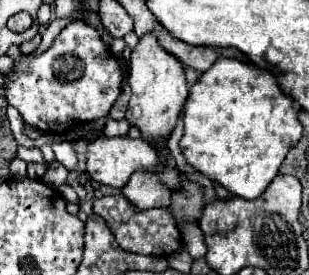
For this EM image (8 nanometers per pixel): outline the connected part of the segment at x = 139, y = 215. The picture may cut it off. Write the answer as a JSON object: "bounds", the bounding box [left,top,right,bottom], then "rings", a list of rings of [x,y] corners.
{"bounds":[94,194,182,256],"rings":[[[124,194],[116,196],[102,196],[94,202],[94,212],[102,216],[112,234],[116,236],[116,242],[126,250],[134,254],[144,256],[166,256],[182,246],[182,238],[178,228],[174,226],[174,218],[170,218],[170,212],[166,208],[152,208],[152,210],[138,210],[132,202],[126,202]]]}

